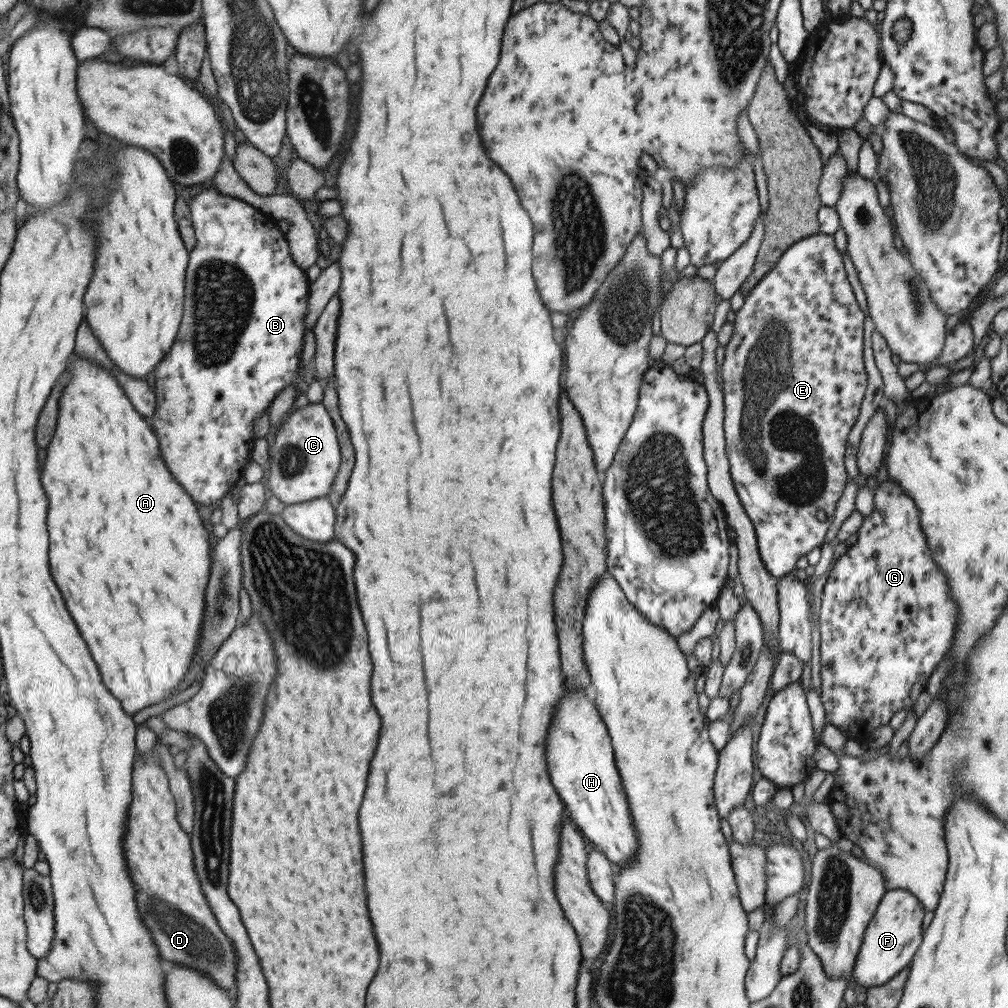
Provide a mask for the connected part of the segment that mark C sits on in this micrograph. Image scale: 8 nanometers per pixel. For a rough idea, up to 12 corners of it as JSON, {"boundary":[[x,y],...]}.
{"boundary":[[322,403],[270,435],[267,491],[284,505],[326,497],[340,463]]}

